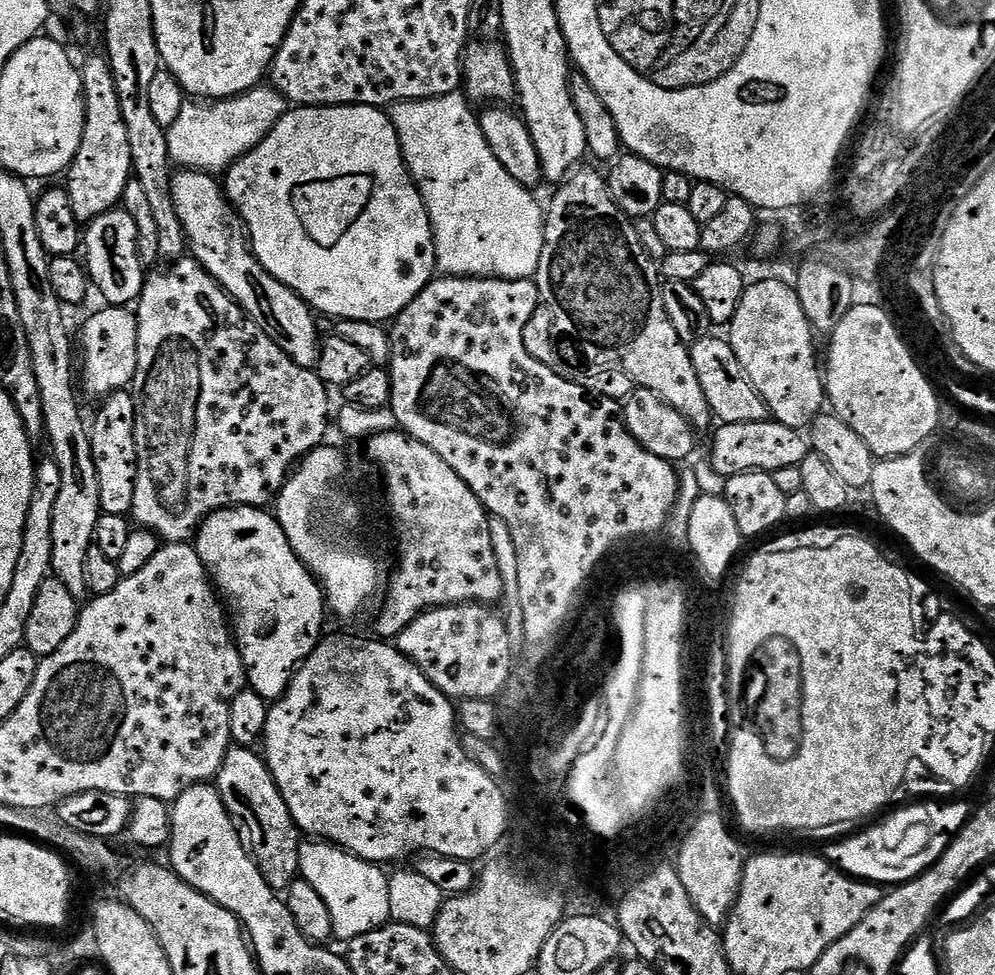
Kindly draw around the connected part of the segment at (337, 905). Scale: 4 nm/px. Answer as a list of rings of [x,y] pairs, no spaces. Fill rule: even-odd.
[[[319,838],[301,843],[298,862],[300,876],[310,882],[314,890],[318,890],[322,902],[326,902],[326,910],[330,910],[332,935],[337,941],[353,940],[389,923],[390,876],[381,865],[367,864],[365,860],[345,852],[343,848],[337,848],[335,844],[329,844]]]

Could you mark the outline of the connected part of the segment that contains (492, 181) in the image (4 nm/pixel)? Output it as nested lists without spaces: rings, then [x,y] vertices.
[[[459,91],[451,92],[449,96],[439,96],[429,100],[403,100],[397,104],[391,105],[390,115],[392,125],[400,139],[400,149],[404,155],[404,160],[408,164],[408,172],[412,176],[412,181],[416,183],[416,188],[422,194],[426,210],[430,214],[432,223],[432,233],[436,243],[436,266],[445,276],[492,276],[496,280],[530,280],[533,279],[538,270],[538,262],[542,258],[542,246],[544,245],[544,217],[545,209],[540,208],[540,204],[535,200],[533,193],[524,188],[510,174],[506,174],[506,166],[494,158],[494,150],[486,142],[486,138],[480,129],[480,121],[477,113],[472,113],[473,105],[470,103],[467,95]]]

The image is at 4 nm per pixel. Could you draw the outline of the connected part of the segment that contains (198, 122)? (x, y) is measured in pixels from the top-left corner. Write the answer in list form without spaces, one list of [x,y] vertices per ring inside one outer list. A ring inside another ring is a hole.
[[[257,86],[241,96],[225,100],[205,102],[199,98],[189,99],[176,121],[166,130],[172,163],[180,170],[227,173],[237,160],[254,151],[289,111],[287,98],[271,86]]]

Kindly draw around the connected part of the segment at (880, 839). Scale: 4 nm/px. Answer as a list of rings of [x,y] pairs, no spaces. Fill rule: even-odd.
[[[952,802],[912,803],[909,808],[893,816],[885,815],[881,824],[830,845],[826,851],[828,863],[836,865],[841,872],[855,879],[877,886],[899,886],[922,875],[939,862],[948,845],[963,830],[970,819],[970,809],[964,804],[948,804]]]

